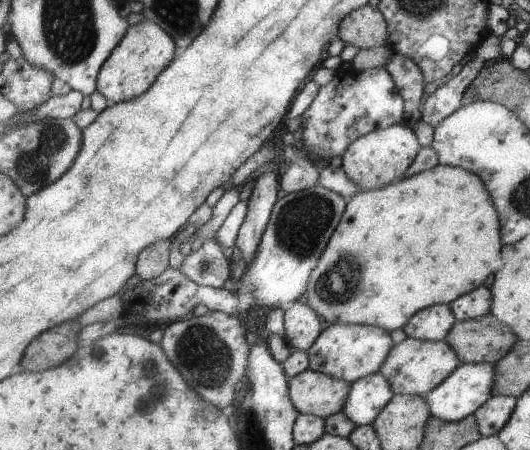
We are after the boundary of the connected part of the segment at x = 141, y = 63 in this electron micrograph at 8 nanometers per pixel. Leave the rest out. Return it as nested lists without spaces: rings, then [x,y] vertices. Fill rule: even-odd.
[[[145,19],[131,25],[119,47],[105,61],[98,76],[98,92],[114,103],[130,101],[145,94],[159,74],[173,62],[175,58],[175,39],[152,20]]]

